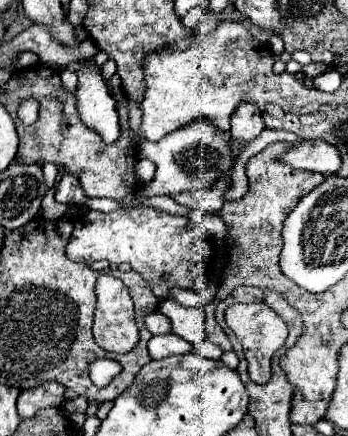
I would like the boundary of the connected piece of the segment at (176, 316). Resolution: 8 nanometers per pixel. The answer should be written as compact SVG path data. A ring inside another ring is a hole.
M163 300L159 304L159 312L165 314L173 324L173 334L181 336L183 340L191 342L193 346L205 340L205 326L203 326L203 310L181 306L175 300Z

